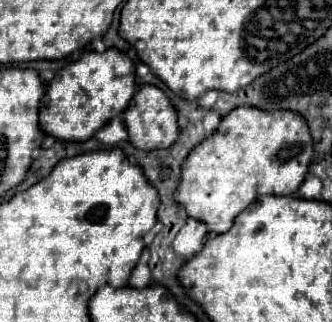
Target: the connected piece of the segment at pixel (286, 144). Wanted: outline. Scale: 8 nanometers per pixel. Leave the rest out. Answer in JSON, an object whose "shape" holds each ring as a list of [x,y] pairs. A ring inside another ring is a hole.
{"shape":[[[238,106],[228,116],[224,116],[220,128],[206,138],[182,166],[182,184],[178,186],[176,198],[184,206],[186,214],[208,224],[212,234],[222,234],[234,226],[234,218],[248,208],[258,196],[292,196],[302,186],[310,160],[314,156],[314,140],[304,116],[292,110],[262,110],[256,106]]]}

